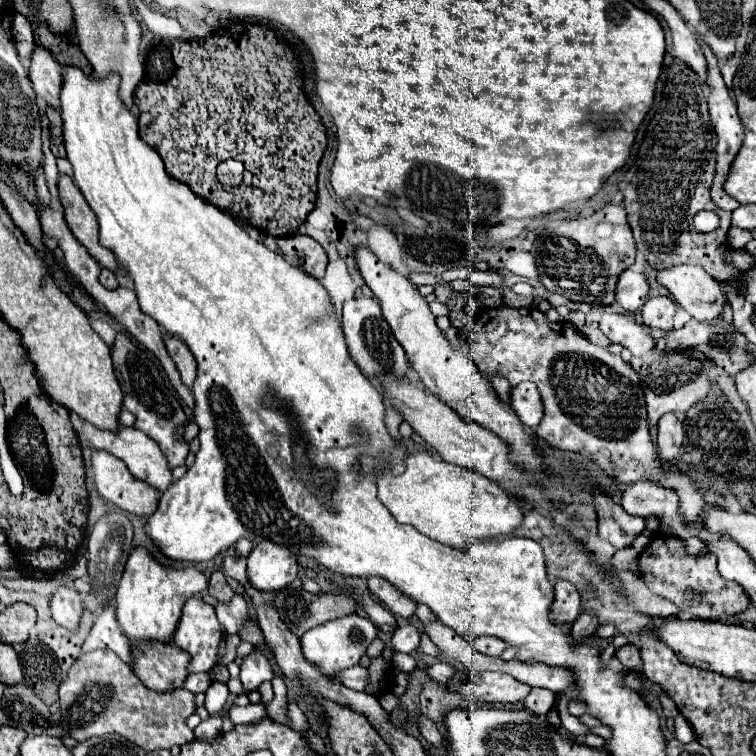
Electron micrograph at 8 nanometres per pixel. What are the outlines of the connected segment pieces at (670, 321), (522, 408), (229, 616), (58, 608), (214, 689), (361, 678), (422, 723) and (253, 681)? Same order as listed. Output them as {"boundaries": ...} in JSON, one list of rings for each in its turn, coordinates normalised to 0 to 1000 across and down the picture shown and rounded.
{"boundaries":[[[[860,392],[849,405],[849,426],[860,434],[889,437],[892,434],[894,402],[881,392]]],[[[690,505],[675,521],[677,521],[677,542],[685,548],[688,558],[693,563],[709,569],[712,561],[717,558],[717,548],[720,548],[717,529],[714,529],[709,511],[701,505]]],[[[312,786],[307,791],[307,796],[302,796],[302,799],[294,799],[294,796],[286,799],[286,815],[288,815],[288,823],[296,828],[299,839],[315,841],[320,836],[323,825],[328,823],[328,815],[331,815],[328,799],[317,786]]],[[[79,775],[69,791],[66,791],[66,807],[69,807],[69,815],[71,820],[85,828],[85,831],[93,831],[98,833],[106,823],[106,815],[108,815],[108,791],[106,791],[106,783],[98,778],[98,775]]],[[[283,899],[280,907],[272,913],[272,926],[270,926],[270,934],[272,934],[275,944],[278,944],[278,947],[291,944],[291,942],[296,939],[299,929],[302,929],[302,921],[304,921],[304,915],[302,915],[299,905]]],[[[468,881],[468,884],[452,886],[444,897],[447,897],[447,902],[452,902],[458,910],[481,913],[484,905],[487,905],[487,886],[479,884],[479,881]]],[[[556,946],[554,948],[554,964],[558,974],[575,988],[590,988],[590,978],[586,971],[579,967],[577,958],[569,951]]],[[[336,857],[333,865],[328,865],[317,881],[317,899],[325,910],[325,915],[331,913],[341,913],[341,907],[352,899],[360,899],[362,897],[362,886],[360,886],[360,878],[354,873],[354,868],[344,860],[344,857]]]]}

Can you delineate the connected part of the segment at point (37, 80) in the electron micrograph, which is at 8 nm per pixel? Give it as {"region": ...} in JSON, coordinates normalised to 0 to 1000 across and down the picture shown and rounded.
{"region":[[[61,63],[42,66],[40,74],[40,90],[37,101],[42,106],[42,114],[53,130],[58,130],[66,140],[79,143],[79,111],[82,111],[82,87],[61,69]]]}

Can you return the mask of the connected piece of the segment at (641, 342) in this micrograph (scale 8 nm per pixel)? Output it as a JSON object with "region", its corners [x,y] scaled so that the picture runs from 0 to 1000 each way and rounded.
{"region":[[[799,413],[794,423],[794,437],[812,455],[820,455],[828,463],[833,463],[836,471],[849,471],[865,460],[865,447],[860,444],[860,439],[849,429],[831,423],[823,415]]]}

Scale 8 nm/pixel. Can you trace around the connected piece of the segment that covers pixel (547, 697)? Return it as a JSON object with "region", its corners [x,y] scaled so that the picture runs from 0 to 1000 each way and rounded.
{"region":[[[701,910],[701,918],[696,921],[693,934],[696,934],[701,942],[717,947],[717,944],[725,944],[725,942],[728,942],[728,937],[730,937],[730,931],[733,931],[733,923],[735,923],[733,915],[728,915],[728,913],[722,913],[722,910]]]}

